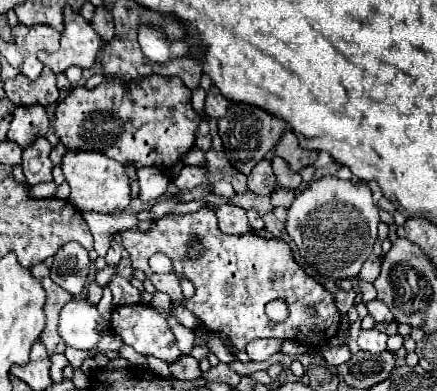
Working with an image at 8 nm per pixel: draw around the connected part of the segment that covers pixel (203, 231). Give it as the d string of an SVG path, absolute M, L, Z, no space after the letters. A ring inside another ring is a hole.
M201 208L193 214L167 214L155 220L149 232L125 230L121 234L121 242L129 252L131 266L143 270L159 292L169 294L173 302L181 302L201 320L207 330L229 336L239 350L245 350L245 346L257 338L287 338L307 346L321 346L339 332L341 312L335 306L335 296L295 262L291 246L285 240L263 238L257 234L225 236L217 228L213 208ZM191 236L199 236L205 246L205 252L195 262L185 260L185 250ZM155 252L167 254L175 272L155 274L149 268L149 258ZM177 274L183 274L193 282L193 298L183 296ZM273 298L281 298L289 304L289 318L285 322L277 324L265 314L265 304ZM305 306L313 306L317 316L307 314Z

